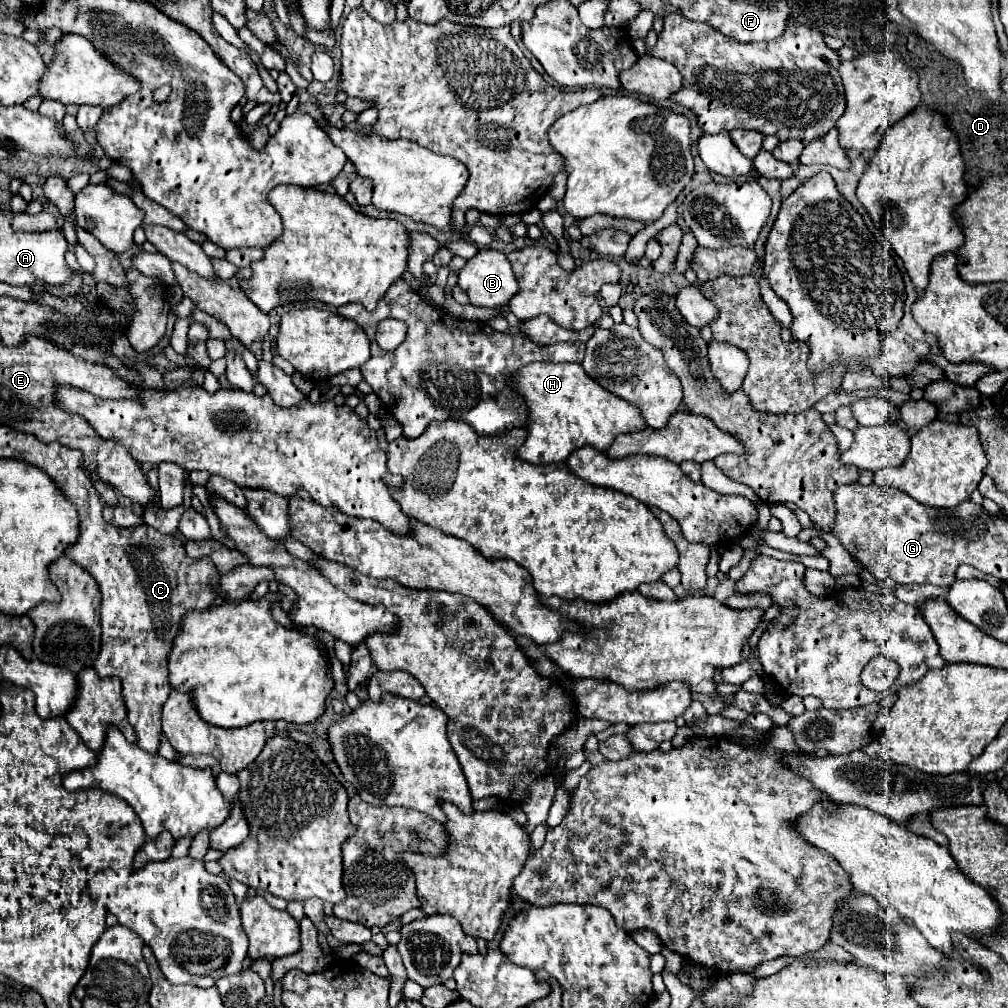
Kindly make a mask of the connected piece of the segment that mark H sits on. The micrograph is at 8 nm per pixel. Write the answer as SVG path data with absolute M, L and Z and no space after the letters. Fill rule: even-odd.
M534 362L512 376L510 386L524 396L530 410L528 438L518 452L518 456L530 464L546 466L552 462L566 462L568 456L582 446L606 452L618 434L646 428L638 408L596 384L586 376L580 364Z

